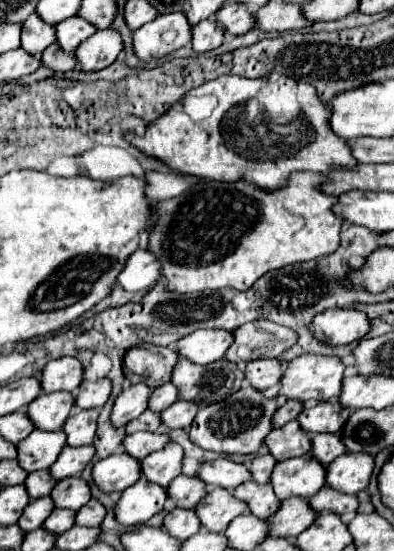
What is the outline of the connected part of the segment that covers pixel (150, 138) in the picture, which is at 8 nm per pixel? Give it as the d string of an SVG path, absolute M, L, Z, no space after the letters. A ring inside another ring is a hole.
M270 73L262 79L246 79L240 75L222 75L214 81L208 81L194 89L196 95L214 95L218 99L218 107L204 121L192 121L180 103L176 103L166 115L156 119L144 137L128 135L128 141L142 149L148 155L158 157L168 163L172 169L198 175L210 181L248 181L262 189L282 189L288 183L290 173L294 171L316 171L328 173L330 169L356 169L358 161L354 159L350 145L346 139L338 137L330 129L330 107L318 99L316 89L308 83L294 81L290 77ZM278 119L286 119L282 125Z

